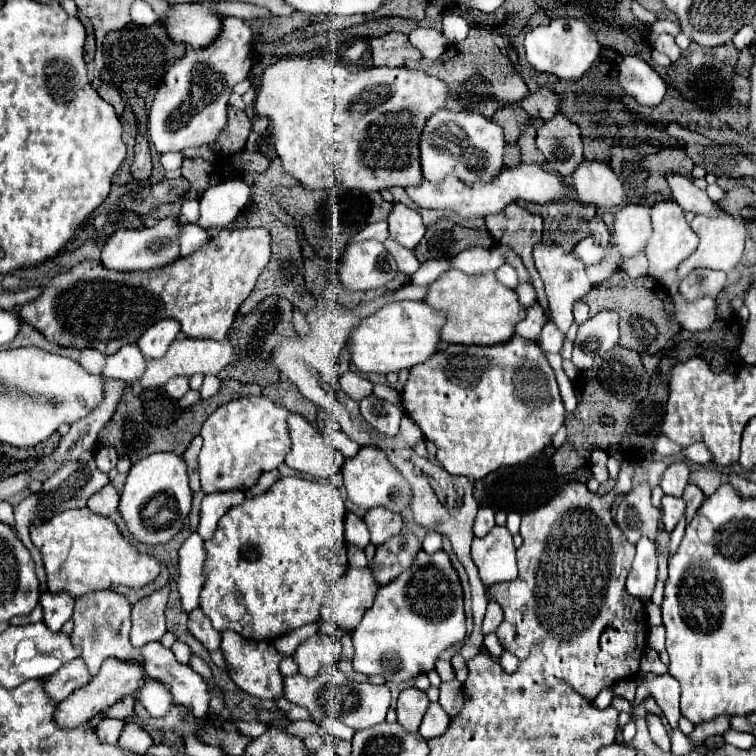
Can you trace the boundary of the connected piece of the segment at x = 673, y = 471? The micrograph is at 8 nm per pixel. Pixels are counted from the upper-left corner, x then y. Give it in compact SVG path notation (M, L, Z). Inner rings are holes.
M676 462L672 466L668 466L668 470L664 472L664 476L660 478L660 488L664 490L664 494L674 494L674 496L682 496L686 484L688 484L688 464L686 462Z

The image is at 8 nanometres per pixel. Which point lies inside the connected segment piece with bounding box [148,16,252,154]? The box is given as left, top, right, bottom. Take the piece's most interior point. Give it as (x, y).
(189, 109)

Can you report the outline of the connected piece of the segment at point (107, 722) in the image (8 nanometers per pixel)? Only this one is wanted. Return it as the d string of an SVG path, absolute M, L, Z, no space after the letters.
M104 718L98 726L96 726L96 736L100 742L104 744L116 744L122 728L126 726L124 720L112 720L112 718Z

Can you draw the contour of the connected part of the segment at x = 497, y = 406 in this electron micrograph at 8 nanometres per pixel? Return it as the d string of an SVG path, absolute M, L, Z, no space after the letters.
M512 336L508 342L496 346L450 344L434 352L426 362L410 370L402 406L420 426L424 438L438 448L438 462L450 474L462 474L472 482L486 478L502 466L526 462L534 454L542 452L566 420L564 402L560 398L552 366L536 342L520 336Z

